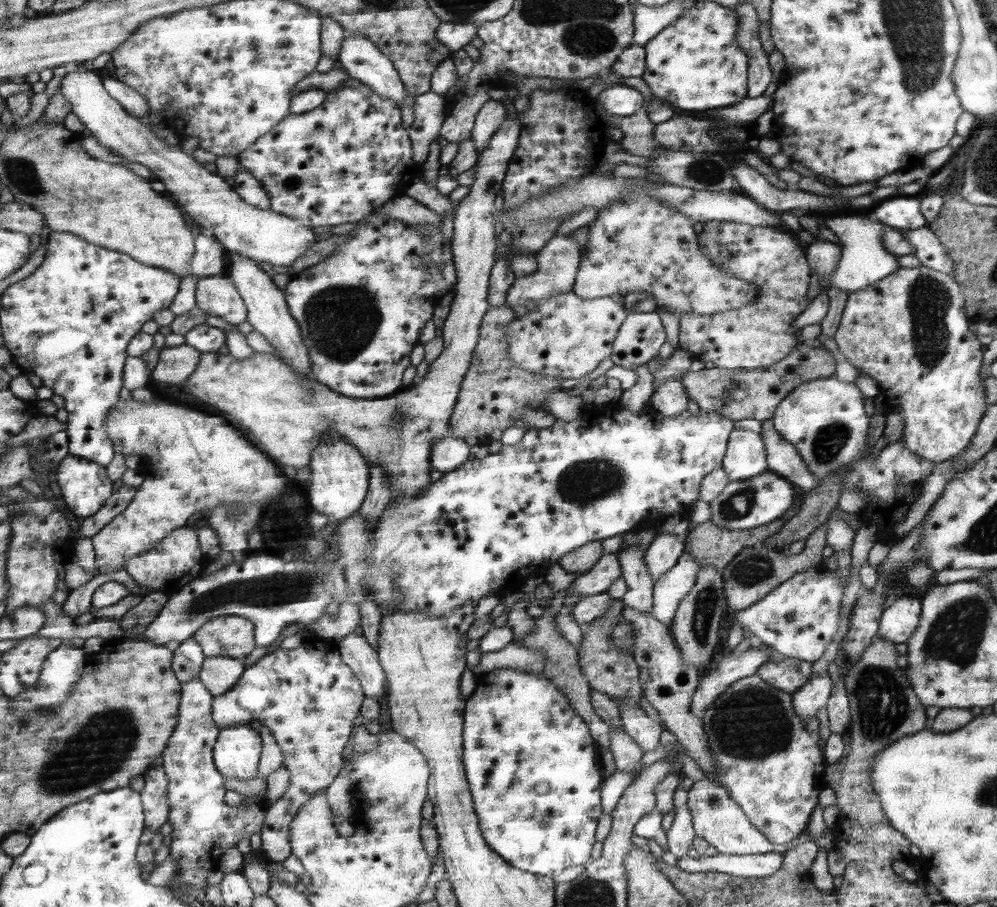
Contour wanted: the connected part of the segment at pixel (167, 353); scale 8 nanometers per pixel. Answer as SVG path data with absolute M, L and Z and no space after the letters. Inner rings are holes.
M186 344L163 348L151 378L163 384L182 384L199 364L201 352Z

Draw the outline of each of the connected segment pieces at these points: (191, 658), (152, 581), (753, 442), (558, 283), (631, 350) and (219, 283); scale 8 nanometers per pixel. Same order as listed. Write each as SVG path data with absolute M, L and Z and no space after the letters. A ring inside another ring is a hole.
M191 638L183 641L174 651L172 667L181 685L187 685L194 678L200 678L206 656L201 645Z
M191 524L173 531L153 550L135 557L127 563L127 572L133 577L139 587L151 589L153 592L163 592L170 598L179 593L187 584L204 576L205 568L210 558L201 549L200 536Z
M733 429L721 459L720 467L729 481L752 479L767 470L765 466L765 445L757 430Z
M568 234L555 235L546 241L543 247L541 247L535 254L536 257L536 270L527 276L516 277L512 281L512 286L508 288L507 295L505 295L504 304L508 306L527 306L527 302L531 304L540 304L546 298L557 294L558 292L569 292L572 290L574 280L580 266L580 254L578 244Z
M628 312L613 339L613 364L627 370L648 362L666 340L658 312Z
M226 274L201 279L196 290L197 307L208 316L219 316L233 326L248 322L248 308L236 282Z

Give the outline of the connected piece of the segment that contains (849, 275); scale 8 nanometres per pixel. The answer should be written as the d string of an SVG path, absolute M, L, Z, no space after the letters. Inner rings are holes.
M855 213L840 215L839 217L818 218L842 243L841 260L837 263L837 268L830 278L830 287L848 292L861 290L864 286L881 280L887 274L895 272L899 268L894 254L885 252L882 247L880 234L884 226L872 219L870 216L862 218Z

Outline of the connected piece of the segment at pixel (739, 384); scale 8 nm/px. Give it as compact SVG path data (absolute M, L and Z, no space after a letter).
M799 342L784 359L768 368L703 368L697 371L684 371L679 379L688 400L695 401L699 410L715 412L727 420L751 418L760 424L762 420L769 420L775 414L776 406L795 387L813 379L833 377L834 372L835 361L823 347L810 348Z

